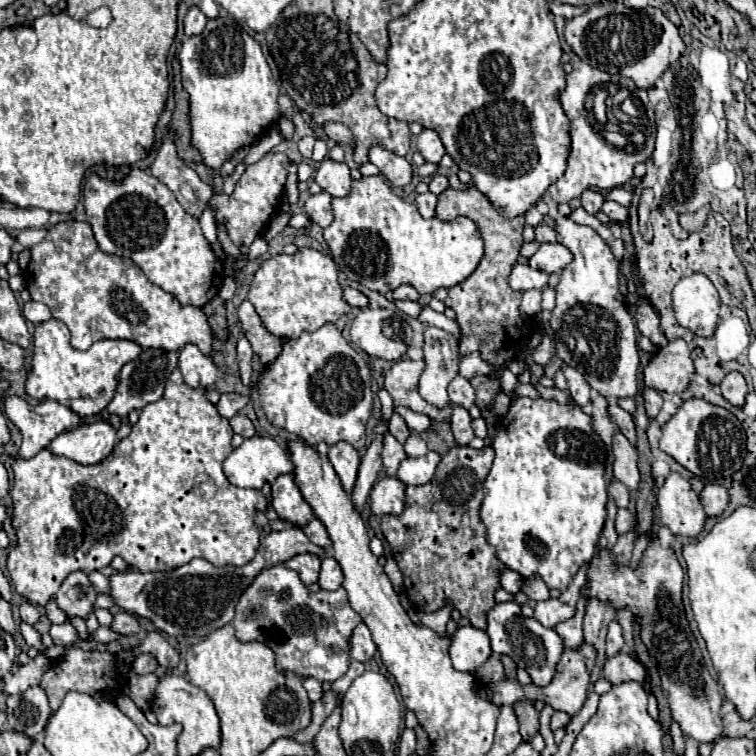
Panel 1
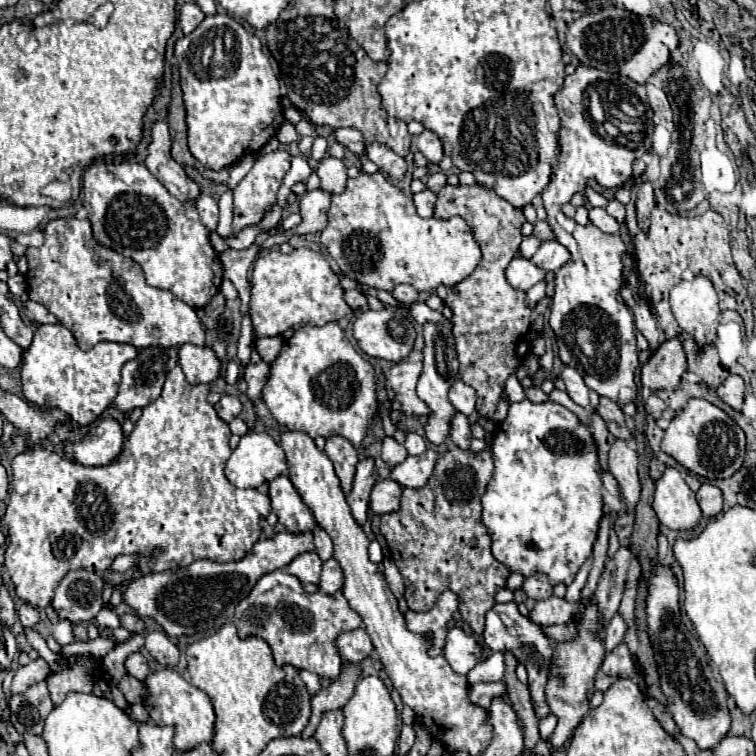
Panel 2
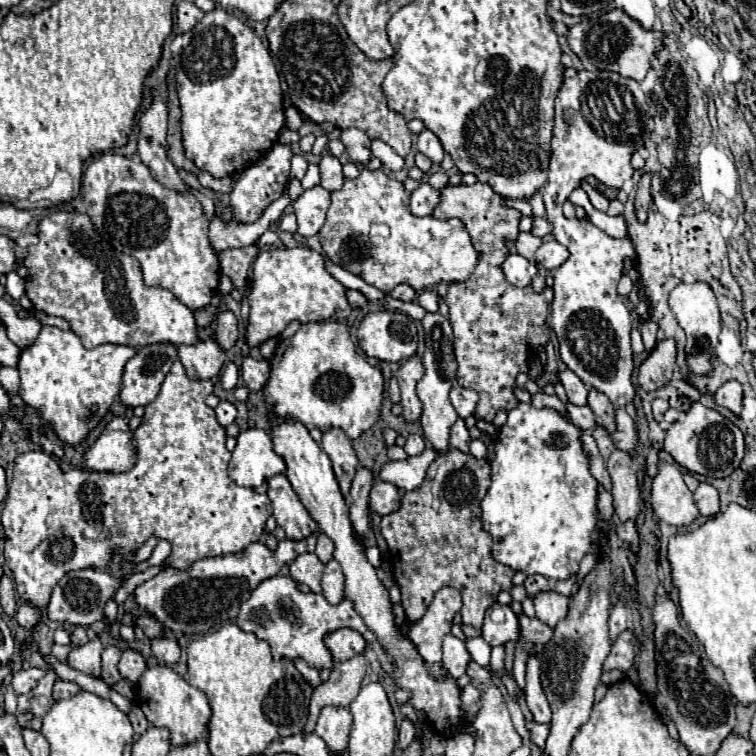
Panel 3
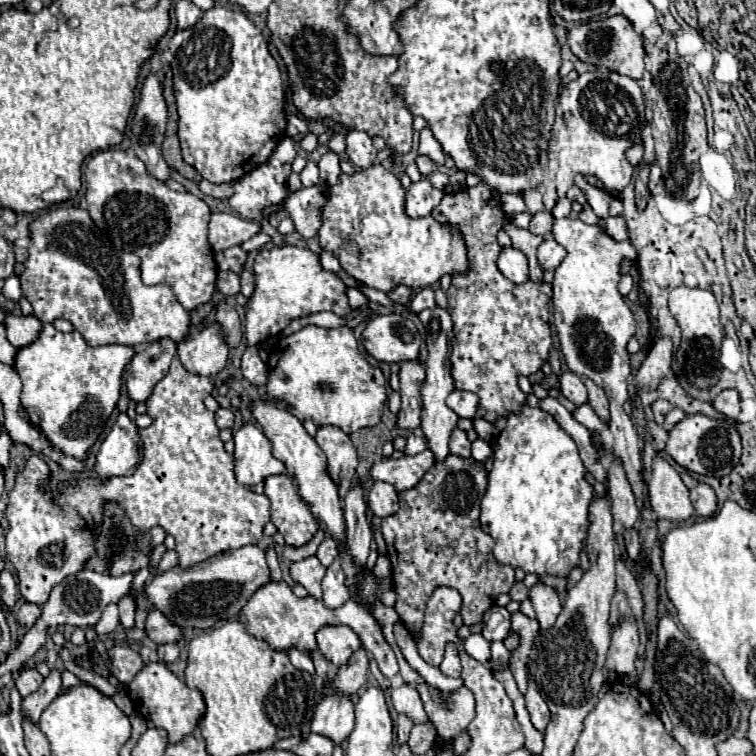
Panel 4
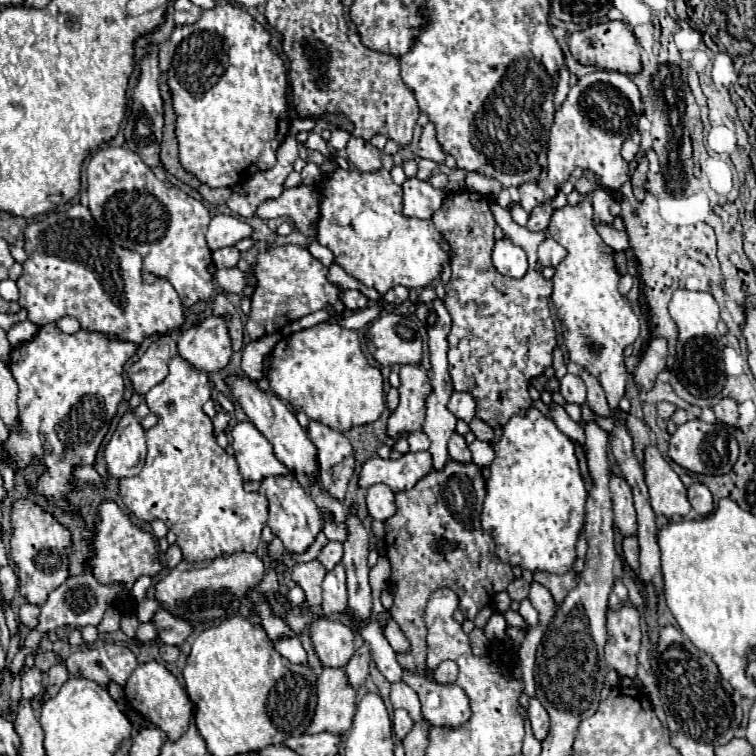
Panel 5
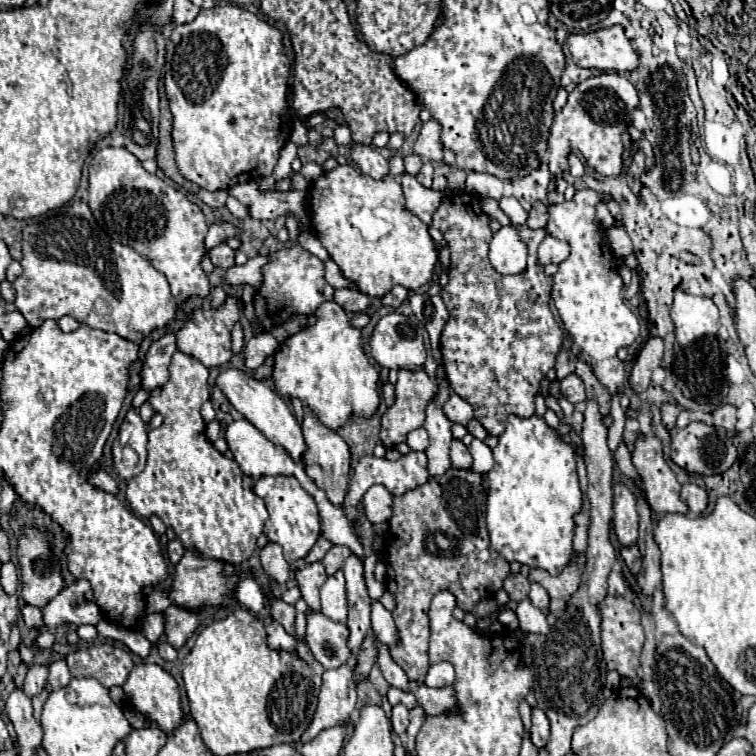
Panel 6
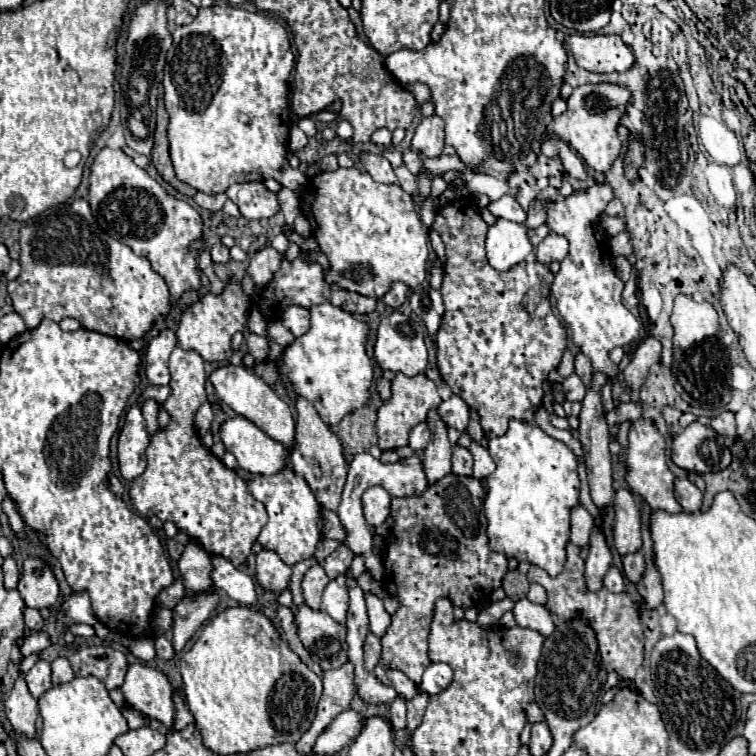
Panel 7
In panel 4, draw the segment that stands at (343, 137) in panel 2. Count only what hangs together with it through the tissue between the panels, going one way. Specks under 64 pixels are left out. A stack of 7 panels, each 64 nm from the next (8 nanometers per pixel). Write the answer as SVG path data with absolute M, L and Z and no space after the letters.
M350 130L346 134L346 154L356 168L368 168L376 160L376 150L370 142L370 136L360 130Z

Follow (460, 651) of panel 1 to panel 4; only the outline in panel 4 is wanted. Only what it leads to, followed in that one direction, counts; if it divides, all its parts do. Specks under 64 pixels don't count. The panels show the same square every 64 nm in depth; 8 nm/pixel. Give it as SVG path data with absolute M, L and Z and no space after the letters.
M448 642L446 644L446 654L444 654L444 660L440 664L440 670L446 674L446 676L452 676L452 678L458 678L458 670L462 670L460 666L460 656L458 656L458 648L456 644Z

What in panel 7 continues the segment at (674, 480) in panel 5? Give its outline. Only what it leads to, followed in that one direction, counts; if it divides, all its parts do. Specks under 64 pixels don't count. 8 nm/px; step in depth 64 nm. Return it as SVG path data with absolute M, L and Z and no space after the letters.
M632 422L630 430L630 444L626 448L626 482L632 492L640 494L652 510L664 510L664 512L682 512L682 506L676 502L674 496L674 474L668 470L666 464L666 442L662 434L652 426L652 422Z

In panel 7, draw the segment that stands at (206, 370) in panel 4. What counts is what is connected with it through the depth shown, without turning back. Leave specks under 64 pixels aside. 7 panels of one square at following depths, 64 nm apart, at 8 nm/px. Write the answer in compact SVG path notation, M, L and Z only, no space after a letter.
M228 284L220 296L206 294L198 304L192 304L180 320L176 330L178 346L184 350L196 350L206 362L224 362L232 356L232 334L242 330L248 318L248 296L242 292L240 284Z

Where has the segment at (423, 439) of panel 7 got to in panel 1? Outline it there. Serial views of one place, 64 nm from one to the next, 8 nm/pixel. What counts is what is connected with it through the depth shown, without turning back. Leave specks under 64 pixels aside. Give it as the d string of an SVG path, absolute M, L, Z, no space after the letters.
M410 434L410 438L404 442L404 450L410 458L418 458L418 456L428 454L428 446L422 444L422 438L414 436L414 434Z

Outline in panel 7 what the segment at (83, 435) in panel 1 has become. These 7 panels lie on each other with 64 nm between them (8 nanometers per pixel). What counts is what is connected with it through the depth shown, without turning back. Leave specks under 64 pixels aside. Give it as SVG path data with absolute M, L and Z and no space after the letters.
M134 404L128 410L126 422L120 430L118 438L118 464L120 464L120 474L126 480L134 480L142 474L142 462L144 462L144 452L150 442L148 430L144 416L140 412L140 406Z

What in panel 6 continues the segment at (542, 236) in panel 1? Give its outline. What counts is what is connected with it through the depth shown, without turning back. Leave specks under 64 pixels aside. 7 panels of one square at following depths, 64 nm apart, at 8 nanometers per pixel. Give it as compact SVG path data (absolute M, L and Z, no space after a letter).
M536 202L530 210L530 216L528 216L528 222L526 226L532 228L532 230L538 230L538 228L544 228L548 222L548 204L544 202Z

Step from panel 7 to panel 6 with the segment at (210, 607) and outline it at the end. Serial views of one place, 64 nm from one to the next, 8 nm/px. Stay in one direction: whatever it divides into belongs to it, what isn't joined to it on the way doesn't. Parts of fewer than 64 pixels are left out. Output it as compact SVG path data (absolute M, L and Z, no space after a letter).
M174 604L164 610L164 618L166 618L166 626L164 626L166 640L176 650L180 646L184 646L184 642L194 634L194 630L198 628L198 622L200 622L200 614L194 614L188 610L178 610L178 606L174 606Z

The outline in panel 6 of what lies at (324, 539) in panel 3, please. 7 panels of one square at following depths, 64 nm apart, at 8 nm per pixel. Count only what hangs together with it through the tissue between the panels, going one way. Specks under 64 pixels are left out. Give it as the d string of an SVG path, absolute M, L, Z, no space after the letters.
M332 546L328 552L326 552L326 556L322 558L322 564L324 564L324 568L326 568L326 574L334 574L334 570L338 570L338 568L342 568L342 562L346 560L346 554L350 554L350 548L346 548L346 546Z

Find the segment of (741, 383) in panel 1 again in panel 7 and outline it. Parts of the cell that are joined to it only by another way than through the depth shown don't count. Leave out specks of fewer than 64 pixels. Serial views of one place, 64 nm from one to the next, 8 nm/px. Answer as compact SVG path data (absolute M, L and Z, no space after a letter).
M724 410L720 412L716 418L712 418L712 428L718 434L724 434L728 438L736 438L736 420L734 420L734 412Z

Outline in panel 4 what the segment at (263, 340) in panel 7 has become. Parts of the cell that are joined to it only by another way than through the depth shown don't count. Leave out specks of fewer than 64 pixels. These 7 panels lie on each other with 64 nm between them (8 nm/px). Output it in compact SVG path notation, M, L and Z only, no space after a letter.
M268 340L260 346L254 346L254 348L246 348L246 352L242 356L242 374L254 386L262 386L268 380L268 368L262 362L262 358L258 356L258 350L260 348L266 350L266 348L270 348L270 344L272 344L272 340Z

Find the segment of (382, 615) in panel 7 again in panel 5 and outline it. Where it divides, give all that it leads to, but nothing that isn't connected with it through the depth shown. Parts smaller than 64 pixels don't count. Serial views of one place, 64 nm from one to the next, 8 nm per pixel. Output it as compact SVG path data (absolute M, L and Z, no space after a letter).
M394 620L388 622L388 626L384 628L384 634L386 634L386 640L390 642L390 646L394 648L394 652L400 652L400 654L410 652L410 642L408 642L408 638L404 636L404 632L400 630L400 626Z

